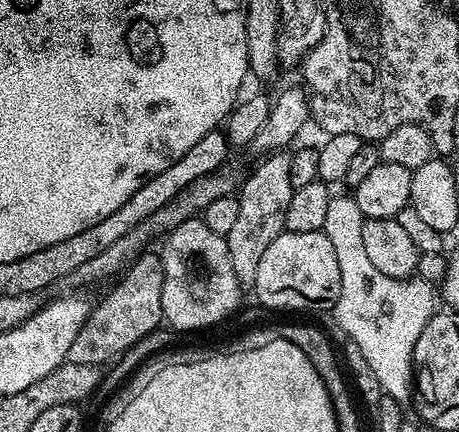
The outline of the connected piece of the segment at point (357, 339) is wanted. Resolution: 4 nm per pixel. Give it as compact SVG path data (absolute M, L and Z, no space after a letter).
M331 195L324 231L336 250L336 262L340 262L340 298L334 304L332 315L338 319L349 343L358 349L364 362L368 362L372 374L376 374L376 382L380 382L383 393L406 406L416 396L414 351L420 333L436 311L436 288L429 280L397 280L380 274L380 270L372 266L368 254L364 254L363 219L353 195Z

